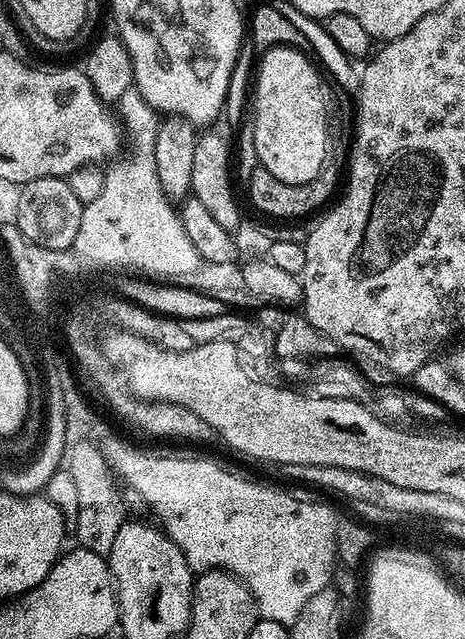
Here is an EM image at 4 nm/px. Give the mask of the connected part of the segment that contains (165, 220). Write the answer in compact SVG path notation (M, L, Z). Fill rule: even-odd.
M134 86L130 90L126 90L126 94L122 94L122 98L116 100L114 112L123 131L125 133L132 132L133 156L129 160L117 159L111 165L113 168L105 174L104 185L101 186L100 193L92 201L89 199L85 203L82 226L78 226L80 252L84 252L84 256L92 256L92 260L96 260L96 264L102 265L104 270L120 268L116 270L127 270L132 274L140 273L148 278L188 276L196 267L201 267L202 261L198 250L194 250L193 244L190 243L190 238L186 238L186 230L182 230L182 222L177 209L158 182L158 174L152 161L154 138L160 125L158 113L152 109L150 102L146 102L146 98L142 98L142 94Z

